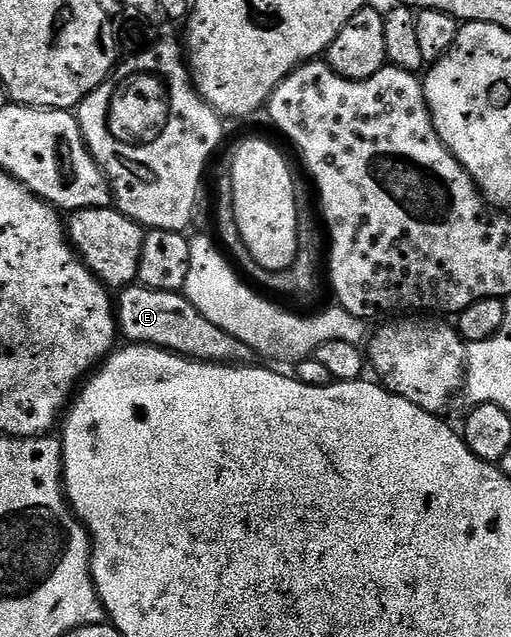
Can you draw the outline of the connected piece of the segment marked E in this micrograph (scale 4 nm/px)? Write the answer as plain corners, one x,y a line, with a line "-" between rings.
132,285
118,292
114,304
117,331
128,344
144,343
146,347
159,347
187,359
200,359
202,363
226,363
228,365
251,365
257,356
233,333
217,329
213,321
201,317
201,313
188,301
187,296
177,291
149,289

